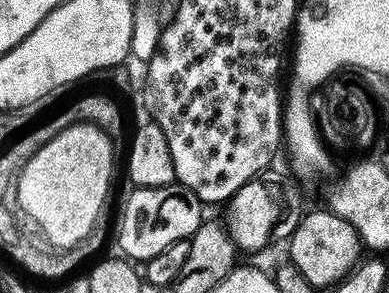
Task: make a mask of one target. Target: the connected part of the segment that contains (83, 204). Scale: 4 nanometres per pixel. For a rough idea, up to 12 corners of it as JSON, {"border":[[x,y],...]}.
{"border":[[90,123],[29,159],[18,207],[53,248],[90,237],[113,140]]}

